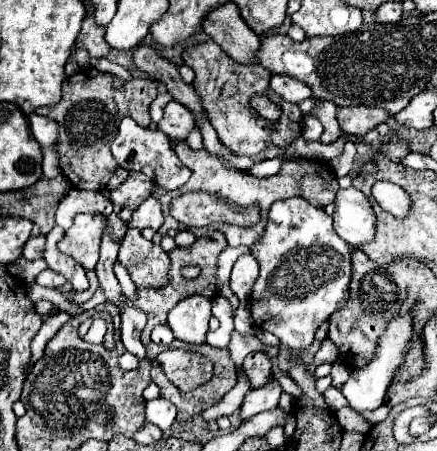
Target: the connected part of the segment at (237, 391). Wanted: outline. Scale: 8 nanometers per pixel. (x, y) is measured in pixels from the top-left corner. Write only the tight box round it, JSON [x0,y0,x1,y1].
[201,373,249,421]

